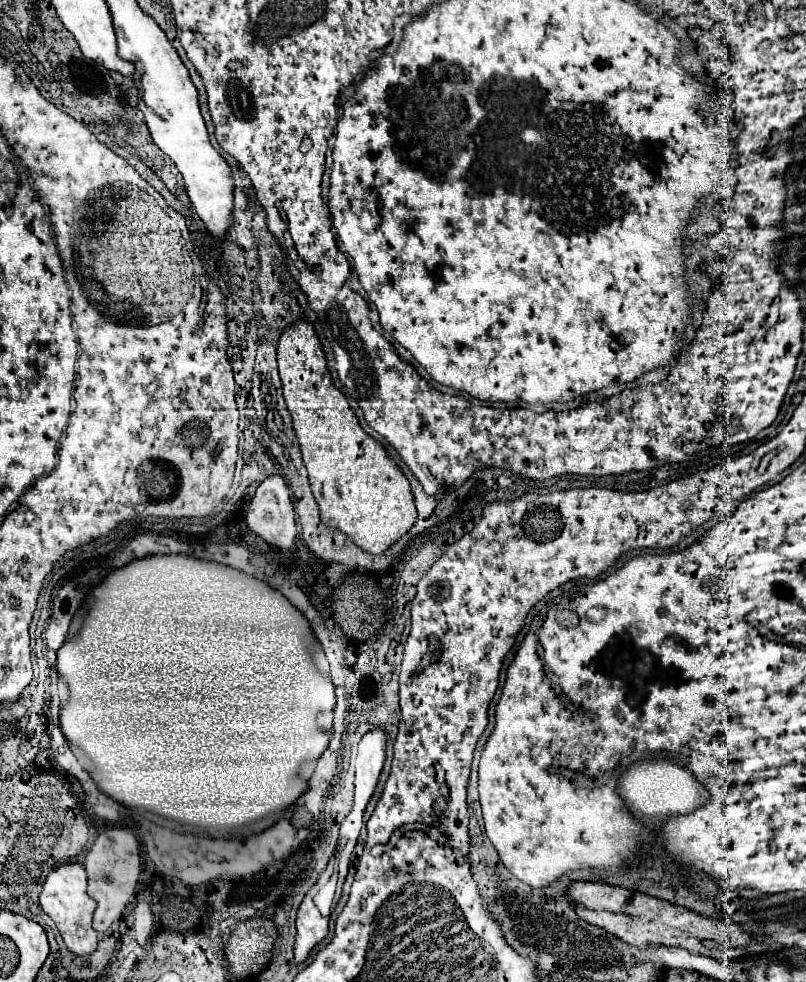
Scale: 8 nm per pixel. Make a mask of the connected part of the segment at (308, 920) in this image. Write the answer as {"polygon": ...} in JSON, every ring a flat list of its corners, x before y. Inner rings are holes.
{"polygon":[[330,862,328,868,320,874,318,882,308,890,308,894,304,896,298,908,298,918,296,918,298,934,296,934,296,944,294,944,294,964,302,964,308,958,310,950,328,934,328,918,324,918,318,912,312,898,320,890,320,886,332,876,332,868,334,868,334,862]]}

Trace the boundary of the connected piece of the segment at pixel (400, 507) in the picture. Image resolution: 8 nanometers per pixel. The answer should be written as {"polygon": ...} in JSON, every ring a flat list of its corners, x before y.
{"polygon":[[296,320,282,330,278,372,322,522,344,532,362,550,382,554,416,520,412,490,384,448,362,430,346,396,334,386,322,344,308,320]]}

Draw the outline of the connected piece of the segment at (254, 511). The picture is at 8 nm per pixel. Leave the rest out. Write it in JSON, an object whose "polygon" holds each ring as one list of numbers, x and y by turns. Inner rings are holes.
{"polygon":[[272,474,268,476,258,488,256,494,248,506,248,514,246,514,246,524,252,532,256,532,260,538,264,538,270,546,278,546,282,550,292,548,298,530,296,530,296,520,294,520,294,506,290,500,290,490,284,482,284,478,280,474],[264,514,270,514,270,520,264,520]]}

